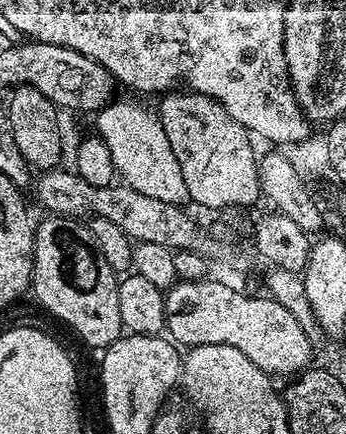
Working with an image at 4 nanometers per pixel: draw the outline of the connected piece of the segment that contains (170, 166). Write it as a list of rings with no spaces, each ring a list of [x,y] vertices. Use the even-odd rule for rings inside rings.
[[[114,101],[96,112],[96,134],[107,145],[118,176],[123,178],[124,186],[135,189],[139,193],[147,193],[147,197],[155,197],[159,201],[167,201],[178,205],[190,202],[187,181],[183,181],[183,169],[179,169],[179,161],[175,161],[175,153],[171,153],[171,143],[167,139],[163,125],[158,119],[158,112],[148,111],[141,103]]]

